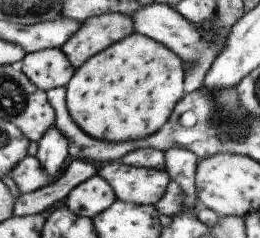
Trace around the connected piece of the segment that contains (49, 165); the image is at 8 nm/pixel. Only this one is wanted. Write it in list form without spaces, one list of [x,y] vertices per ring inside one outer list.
[[[51,127],[38,142],[37,158],[45,170],[52,176],[52,182],[63,173],[70,154],[70,142],[64,132],[58,127]]]

